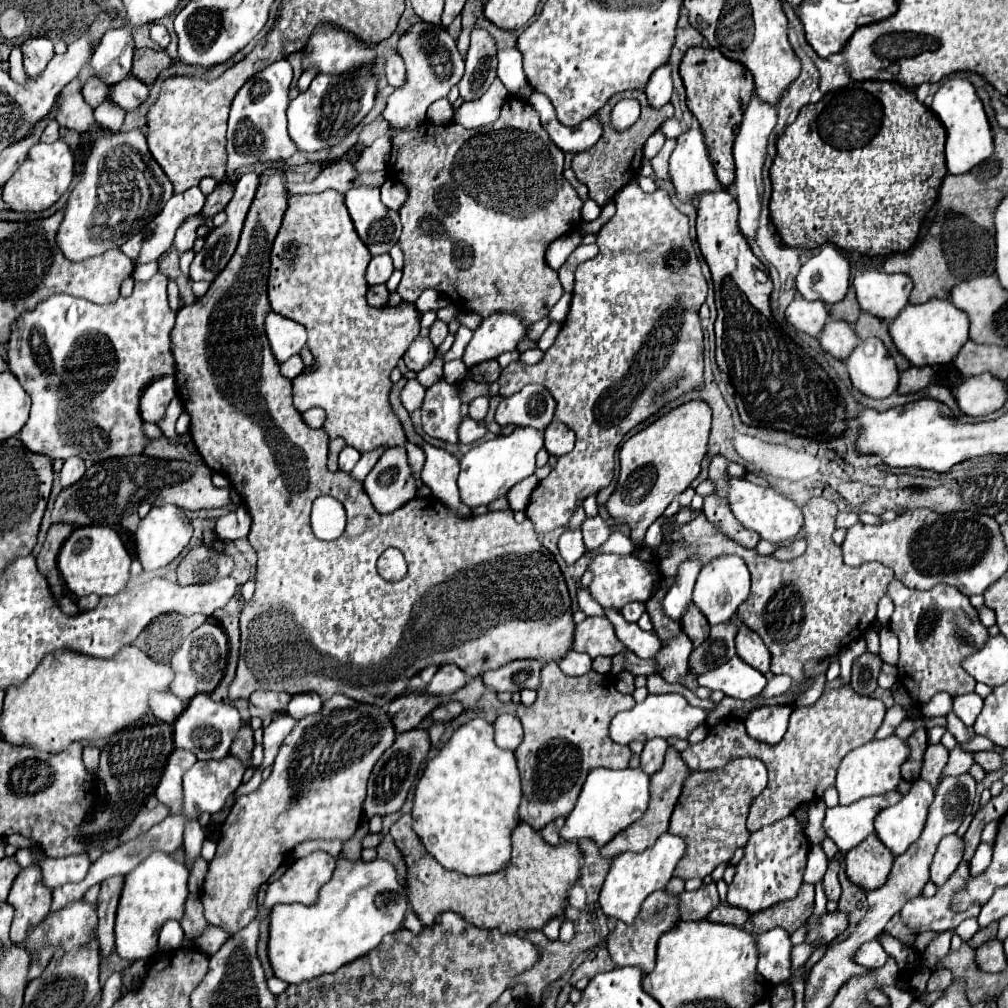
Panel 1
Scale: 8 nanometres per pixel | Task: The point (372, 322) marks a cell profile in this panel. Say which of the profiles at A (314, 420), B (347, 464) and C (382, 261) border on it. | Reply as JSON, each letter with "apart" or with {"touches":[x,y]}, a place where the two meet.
{"A":{"touches":[321,409]},"B":{"touches":[354,448]},"C":{"touches":[365,272]}}

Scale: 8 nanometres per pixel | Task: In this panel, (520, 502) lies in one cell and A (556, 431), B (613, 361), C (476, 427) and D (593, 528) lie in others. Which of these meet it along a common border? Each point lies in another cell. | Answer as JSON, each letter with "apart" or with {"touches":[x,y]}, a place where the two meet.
{"A":"apart","B":{"touches":[530,496]},"C":"apart","D":"apart"}

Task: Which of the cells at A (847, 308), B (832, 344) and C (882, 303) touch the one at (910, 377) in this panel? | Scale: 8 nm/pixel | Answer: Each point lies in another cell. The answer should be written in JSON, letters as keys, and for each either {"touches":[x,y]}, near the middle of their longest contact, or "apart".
{"A":"apart","B":"apart","C":"apart"}

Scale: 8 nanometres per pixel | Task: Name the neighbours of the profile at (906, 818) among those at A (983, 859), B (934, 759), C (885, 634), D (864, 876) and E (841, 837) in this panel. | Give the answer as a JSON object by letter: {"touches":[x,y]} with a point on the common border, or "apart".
{"A":"apart","B":{"touches":[927,782]},"C":"apart","D":{"touches":[884,844]},"E":{"touches":[883,810]}}

